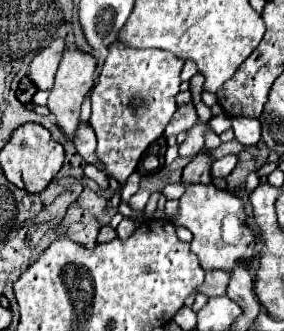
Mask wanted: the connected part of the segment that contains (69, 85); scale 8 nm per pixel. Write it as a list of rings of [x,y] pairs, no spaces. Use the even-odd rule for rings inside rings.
[[[71,48],[71,50],[65,50],[63,58],[61,58],[61,64],[57,68],[57,74],[55,74],[55,84],[51,88],[51,94],[49,94],[49,100],[47,100],[47,108],[49,112],[57,118],[57,126],[63,130],[63,134],[73,140],[75,138],[75,132],[81,124],[81,104],[87,96],[87,92],[93,88],[95,84],[95,70],[97,70],[97,62],[91,54],[83,54],[81,50],[77,48]]]

